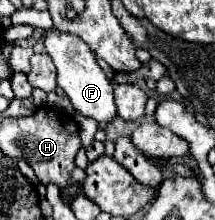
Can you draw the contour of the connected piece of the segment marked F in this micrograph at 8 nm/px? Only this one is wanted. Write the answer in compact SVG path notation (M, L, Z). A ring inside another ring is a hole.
M49 31L45 33L45 49L57 67L57 85L71 99L75 111L81 113L83 117L95 119L97 123L113 123L113 119L117 117L117 109L113 101L113 83L97 65L95 53L89 51L87 43L77 39L77 35Z

